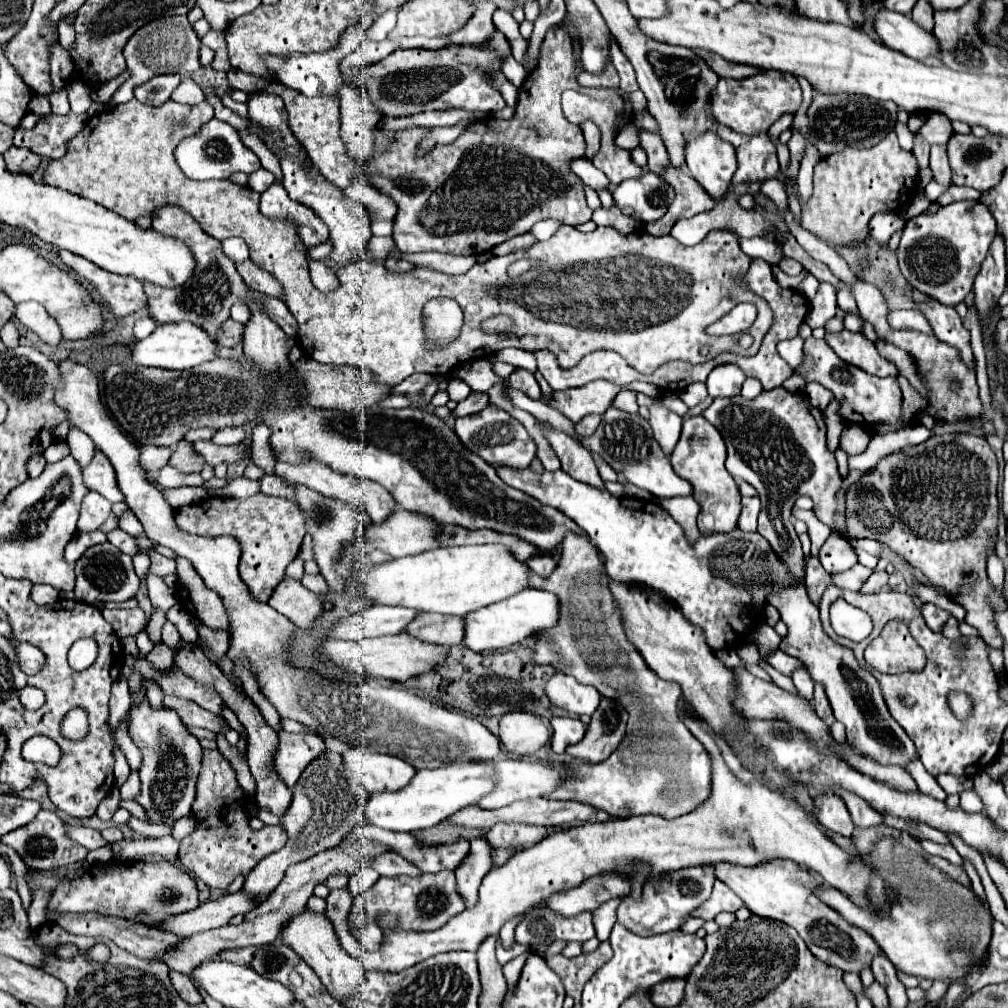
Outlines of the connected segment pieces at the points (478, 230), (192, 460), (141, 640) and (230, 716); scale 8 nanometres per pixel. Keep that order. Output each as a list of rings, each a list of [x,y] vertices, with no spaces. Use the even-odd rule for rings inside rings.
[[[552,26],[547,31],[543,41],[545,42],[542,42],[540,60],[538,60],[540,66],[536,66],[536,68],[530,72],[532,76],[528,76],[522,87],[519,88],[520,97],[518,98],[518,108],[516,108],[516,114],[514,114],[510,120],[486,118],[486,120],[472,122],[454,142],[450,142],[449,144],[438,144],[438,146],[432,148],[427,155],[421,157],[416,153],[419,147],[418,145],[429,132],[428,128],[409,128],[403,131],[398,138],[394,138],[394,140],[392,140],[392,136],[386,136],[386,134],[382,134],[382,132],[376,130],[376,144],[378,144],[378,148],[376,148],[376,154],[374,154],[372,160],[370,160],[370,166],[368,166],[364,172],[368,174],[368,178],[370,178],[370,182],[372,182],[372,186],[374,186],[376,190],[380,190],[382,194],[392,196],[392,198],[396,200],[396,204],[398,204],[398,214],[396,214],[396,220],[394,220],[394,240],[396,240],[396,246],[398,246],[400,252],[432,252],[432,250],[434,250],[434,252],[454,254],[454,256],[476,256],[476,254],[482,254],[482,252],[490,252],[494,246],[498,246],[498,244],[502,244],[502,242],[506,242],[506,240],[510,240],[510,238],[514,238],[514,236],[518,236],[518,234],[526,234],[526,232],[528,232],[536,222],[540,222],[540,220],[556,218],[556,220],[562,220],[562,222],[566,222],[566,224],[570,224],[570,226],[578,226],[578,224],[584,224],[584,222],[590,220],[592,210],[588,208],[586,198],[584,198],[584,184],[582,184],[582,180],[580,180],[578,176],[574,176],[574,172],[570,170],[570,162],[572,162],[572,160],[586,156],[586,144],[584,144],[584,136],[582,136],[580,126],[570,124],[570,122],[564,118],[564,112],[562,112],[562,108],[560,108],[560,94],[562,94],[566,88],[576,88],[576,91],[587,93],[589,96],[605,95],[605,98],[611,99],[614,106],[618,108],[618,112],[620,112],[620,120],[618,120],[616,130],[620,130],[620,128],[624,126],[624,122],[626,122],[624,114],[630,116],[632,106],[630,106],[630,102],[625,93],[620,89],[583,88],[578,84],[578,80],[576,80],[576,62],[574,62],[574,58],[572,58],[572,40],[570,40],[570,36],[568,36],[560,26]]]
[[[180,442],[170,458],[170,464],[182,472],[200,472],[202,470],[202,456],[198,456],[188,442]]]
[[[145,631],[138,633],[135,636],[135,640],[136,640],[136,644],[138,646],[138,649],[140,651],[140,657],[146,658],[148,653],[153,649],[154,644],[152,644],[152,642],[150,642]]]
[[[222,707],[221,714],[224,716],[232,729],[238,731],[241,736],[245,735],[247,737],[245,728],[240,724],[236,715],[231,709],[227,707]]]

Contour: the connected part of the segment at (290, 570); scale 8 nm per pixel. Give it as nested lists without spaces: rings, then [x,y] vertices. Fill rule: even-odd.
[[[294,558],[292,564],[286,568],[284,578],[290,576],[290,578],[294,578],[294,580],[300,582],[300,580],[302,580],[302,574],[304,574],[304,562],[302,562],[302,558]]]

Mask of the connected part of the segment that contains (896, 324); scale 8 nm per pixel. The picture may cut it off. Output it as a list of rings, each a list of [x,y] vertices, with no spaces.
[[[894,310],[888,314],[888,322],[894,330],[916,330],[924,334],[934,334],[926,316],[920,310]]]

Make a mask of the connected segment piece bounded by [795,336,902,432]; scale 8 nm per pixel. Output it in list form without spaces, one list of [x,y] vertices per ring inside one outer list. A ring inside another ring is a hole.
[[[813,336],[805,340],[803,352],[803,362],[795,372],[804,376],[806,382],[818,382],[824,388],[828,388],[838,400],[840,404],[838,412],[846,422],[858,424],[868,432],[874,432],[878,424],[896,426],[902,422],[902,392],[894,376],[878,378],[878,376],[866,374],[864,370],[840,360],[824,339],[815,339]]]

